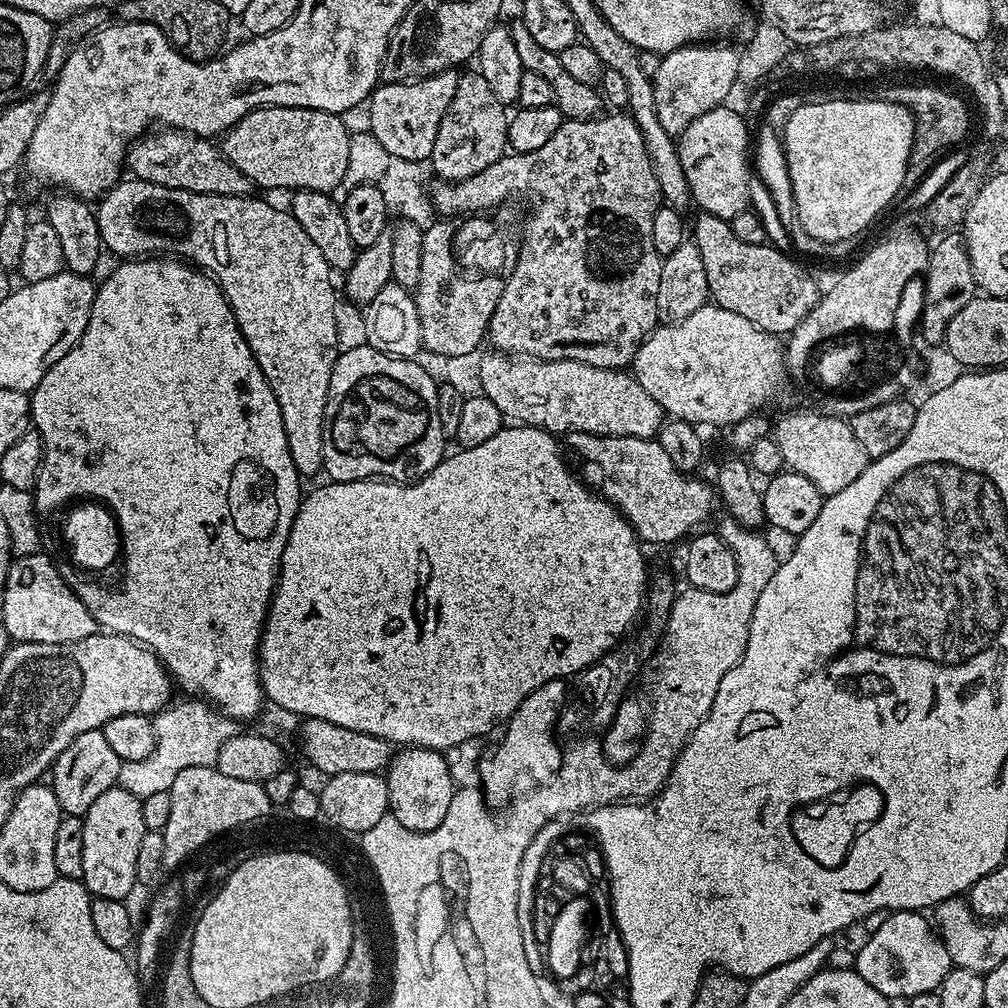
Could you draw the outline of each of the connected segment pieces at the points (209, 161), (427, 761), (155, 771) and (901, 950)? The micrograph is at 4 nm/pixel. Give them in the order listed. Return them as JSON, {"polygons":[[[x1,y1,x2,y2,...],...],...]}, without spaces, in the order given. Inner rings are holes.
{"polygons":[[[160,130,157,136,147,135,130,156,130,172,137,180,158,186,177,188,211,196,248,196,254,185,248,176,228,161,211,139,193,136,187,132]],[[404,746,388,761,386,779,390,815,398,818,398,822,412,832,434,830,442,818,446,818,446,810,450,810,454,785,448,760,444,756,447,755,443,751,434,748]],[[203,703,180,704,177,708,172,706,159,713,154,720,156,746,150,758,142,758,142,762,123,761,120,765,119,785,143,798,159,792,171,792,174,778,178,778,182,770,190,770,194,766,213,767,224,744,237,735,238,724,235,719,217,711,211,703]],[[896,910,885,915,884,920,872,932,872,937,860,948,854,970,874,990,884,996,911,998,939,989,940,984,954,965,946,946,941,942,933,921,916,910]]]}

